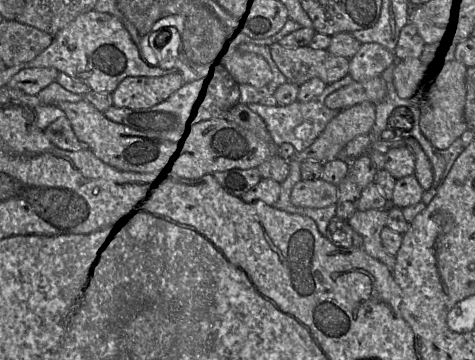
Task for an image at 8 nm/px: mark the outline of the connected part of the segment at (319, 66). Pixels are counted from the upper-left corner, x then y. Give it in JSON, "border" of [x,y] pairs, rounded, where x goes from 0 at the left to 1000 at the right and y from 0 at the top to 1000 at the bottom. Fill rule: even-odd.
{"border":[[[579,119],[568,128],[568,158],[602,231],[625,242],[657,217],[672,217],[693,236],[735,206],[737,167],[699,153],[691,139],[646,131],[606,144],[606,128]]]}

